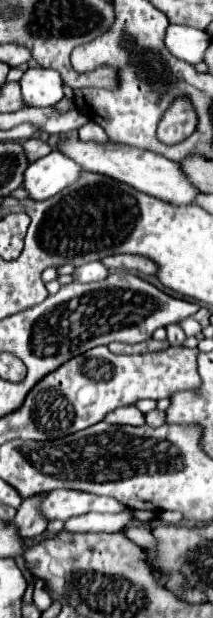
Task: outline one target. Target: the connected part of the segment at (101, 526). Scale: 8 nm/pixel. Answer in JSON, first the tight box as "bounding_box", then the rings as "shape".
{"bounding_box":[64,509,134,531],"shape":[[[130,509],[116,513],[116,515],[104,515],[104,513],[86,513],[78,515],[74,519],[68,519],[64,523],[66,531],[122,531],[130,521],[134,519],[134,513]]]}

